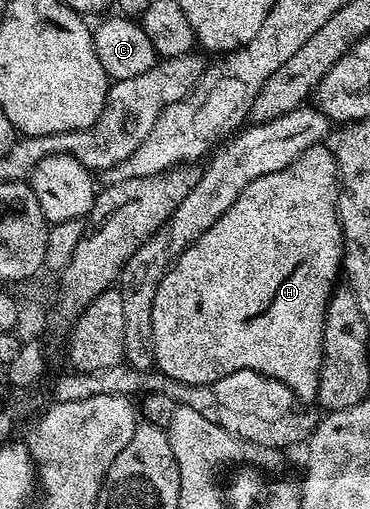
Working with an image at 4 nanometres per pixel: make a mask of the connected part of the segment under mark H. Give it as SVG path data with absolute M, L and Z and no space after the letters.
M326 145L310 147L304 153L300 153L300 157L292 161L292 165L276 173L268 173L268 177L256 177L256 181L252 181L252 185L248 185L248 189L244 189L244 193L240 193L236 201L232 201L230 208L201 237L182 250L182 254L174 260L170 270L160 281L156 289L156 297L152 301L152 341L157 370L188 385L204 385L228 373L236 373L240 369L252 369L280 381L299 401L317 400L322 368L322 334L326 320L326 306L343 270L342 226L338 220L339 186L338 161L334 158L333 150Z

